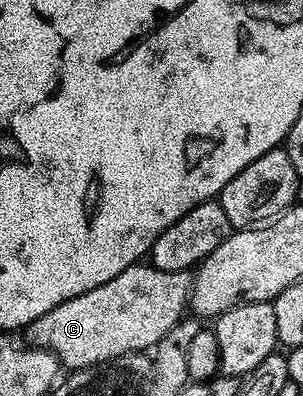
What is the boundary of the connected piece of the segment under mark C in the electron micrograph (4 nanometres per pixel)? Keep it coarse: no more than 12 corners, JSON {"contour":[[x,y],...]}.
{"contour":[[131,266],[38,316],[69,371],[151,351],[185,317],[187,270]]}

